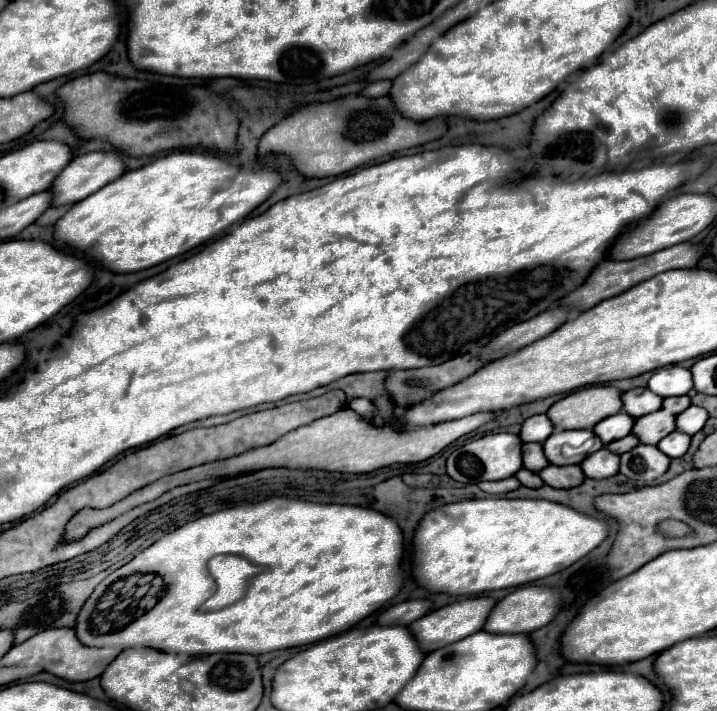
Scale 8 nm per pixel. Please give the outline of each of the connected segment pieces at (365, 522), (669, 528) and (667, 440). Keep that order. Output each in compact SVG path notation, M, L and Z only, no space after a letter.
M285 496L233 506L183 524L111 572L81 606L75 634L85 646L149 646L159 652L189 656L217 652L265 654L305 646L337 636L383 608L403 584L401 556L401 528L393 518L369 508L315 504Z
M663 520L663 524L659 526L659 532L665 536L687 536L691 534L691 528L683 522L675 522L675 520Z
M675 430L675 432L671 432L669 436L665 436L665 438L657 444L657 448L659 448L663 454L667 454L669 458L679 458L679 456L683 456L683 454L687 452L689 442L691 442L691 436Z

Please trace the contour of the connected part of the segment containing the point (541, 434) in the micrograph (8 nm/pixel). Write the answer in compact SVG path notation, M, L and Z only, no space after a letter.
M539 414L539 416L531 416L523 422L519 436L523 442L545 442L551 432L553 432L551 420L545 414Z

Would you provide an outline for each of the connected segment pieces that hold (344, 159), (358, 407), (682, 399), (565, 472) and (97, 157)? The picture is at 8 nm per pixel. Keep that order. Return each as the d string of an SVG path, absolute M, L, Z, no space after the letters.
M357 94L307 106L277 126L267 130L259 142L259 156L283 154L291 166L305 178L339 176L355 170L383 154L395 154L413 146L423 146L431 140L441 138L447 132L447 120L435 118L427 122L413 122L403 118L387 96L363 98Z
M355 398L353 402L351 402L351 408L361 416L361 418L365 418L367 422L373 422L373 418L375 418L375 404L371 402L371 400L367 400L367 398Z
M675 396L675 398L665 398L665 400L663 400L663 408L669 410L671 414L679 414L679 412L683 412L687 406L691 406L689 396Z
M547 466L539 476L551 488L575 488L585 480L579 466Z
M89 152L89 154L73 158L61 170L61 174L57 174L57 180L53 180L53 184L49 188L49 192L53 192L53 206L75 204L75 202L87 198L89 194L97 192L99 188L103 188L111 180L117 180L123 174L123 170L125 170L123 162L113 152Z

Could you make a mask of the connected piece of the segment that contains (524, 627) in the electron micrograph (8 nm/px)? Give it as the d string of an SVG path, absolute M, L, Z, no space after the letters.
M523 586L515 592L507 594L493 606L489 620L485 622L487 632L509 632L509 634L531 634L543 626L547 626L559 608L559 594L547 586Z

